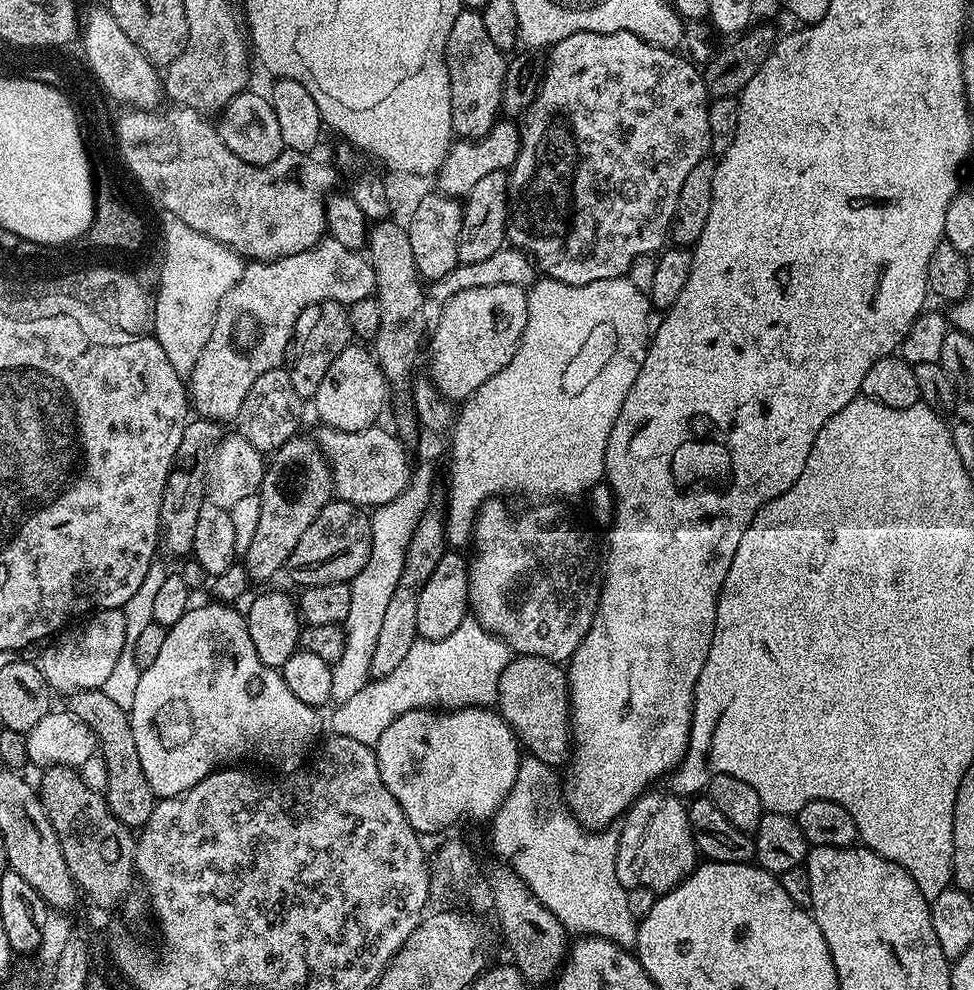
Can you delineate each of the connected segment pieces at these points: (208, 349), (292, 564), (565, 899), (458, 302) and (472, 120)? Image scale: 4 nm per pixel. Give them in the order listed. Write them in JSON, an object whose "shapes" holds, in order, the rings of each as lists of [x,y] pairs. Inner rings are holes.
{"shapes":[[[[330,238],[319,240],[310,250],[302,250],[298,254],[283,256],[277,260],[252,262],[247,265],[238,278],[238,282],[222,298],[212,323],[212,333],[198,356],[198,362],[190,373],[190,400],[201,417],[205,420],[221,422],[235,421],[238,410],[242,410],[242,402],[246,402],[246,394],[250,394],[250,386],[266,374],[266,370],[281,367],[288,354],[288,343],[292,340],[292,331],[298,322],[298,314],[306,310],[306,306],[317,304],[323,300],[333,300],[342,305],[350,305],[362,298],[372,296],[376,290],[376,275],[367,255],[346,250],[342,242],[334,242]]],[[[333,499],[310,522],[310,527],[298,538],[294,554],[290,554],[286,565],[286,576],[299,586],[319,584],[348,584],[370,558],[372,549],[372,522],[369,513],[344,500]]],[[[525,755],[520,761],[518,778],[510,794],[490,821],[492,848],[501,856],[503,863],[517,872],[526,886],[562,922],[564,927],[576,934],[601,936],[618,946],[632,950],[636,946],[637,917],[632,916],[627,894],[629,889],[618,882],[616,859],[618,858],[619,831],[589,830],[572,815],[567,803],[556,797],[552,785],[553,769],[538,758]]],[[[477,286],[474,290],[462,290],[462,294],[451,297],[440,312],[440,317],[435,317],[430,328],[430,342],[432,338],[432,373],[430,379],[439,390],[440,395],[449,402],[462,402],[472,396],[518,350],[522,342],[522,334],[526,330],[528,317],[528,294],[524,288],[518,286]]],[[[461,10],[458,18],[454,18],[454,26],[450,26],[450,34],[446,38],[444,61],[450,78],[452,131],[465,140],[482,138],[501,115],[500,103],[508,60],[505,53],[494,46],[479,11]]]]}

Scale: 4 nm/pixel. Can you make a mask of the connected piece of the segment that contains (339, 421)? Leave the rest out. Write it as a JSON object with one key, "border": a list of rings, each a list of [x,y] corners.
{"border":[[[360,342],[348,344],[346,350],[342,350],[342,354],[334,358],[330,370],[326,370],[326,375],[322,377],[314,405],[316,404],[316,416],[323,427],[357,432],[373,427],[379,421],[376,419],[383,414],[390,385],[382,374],[375,355],[364,348],[367,347]]]}

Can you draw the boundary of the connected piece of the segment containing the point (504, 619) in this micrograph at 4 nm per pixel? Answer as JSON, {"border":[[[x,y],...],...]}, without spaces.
{"border":[[[493,498],[482,505],[480,511],[477,512],[472,536],[470,539],[471,547],[476,547],[470,555],[470,563],[468,566],[468,602],[470,605],[471,615],[492,635],[504,641],[513,653],[522,656],[537,656],[538,658],[546,658],[557,662],[567,662],[572,659],[574,650],[578,650],[578,646],[582,642],[582,638],[586,638],[586,634],[590,630],[590,622],[594,622],[594,614],[596,607],[600,601],[601,581],[598,579],[598,568],[596,572],[596,544],[592,541],[592,536],[563,508],[560,502],[536,502],[525,510],[521,516],[516,516],[512,520],[512,516],[508,513],[507,503],[501,502],[499,499]]]}

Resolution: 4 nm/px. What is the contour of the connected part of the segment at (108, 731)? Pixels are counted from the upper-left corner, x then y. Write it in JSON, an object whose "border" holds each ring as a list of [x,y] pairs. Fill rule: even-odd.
{"border":[[[98,688],[85,692],[75,691],[67,700],[67,711],[86,726],[90,726],[90,730],[96,736],[98,755],[106,762],[106,790],[102,795],[109,810],[114,814],[114,818],[121,820],[127,828],[143,829],[144,823],[152,813],[154,797],[150,790],[150,782],[146,782],[142,762],[138,759],[138,746],[134,742],[129,709],[117,706]]]}

